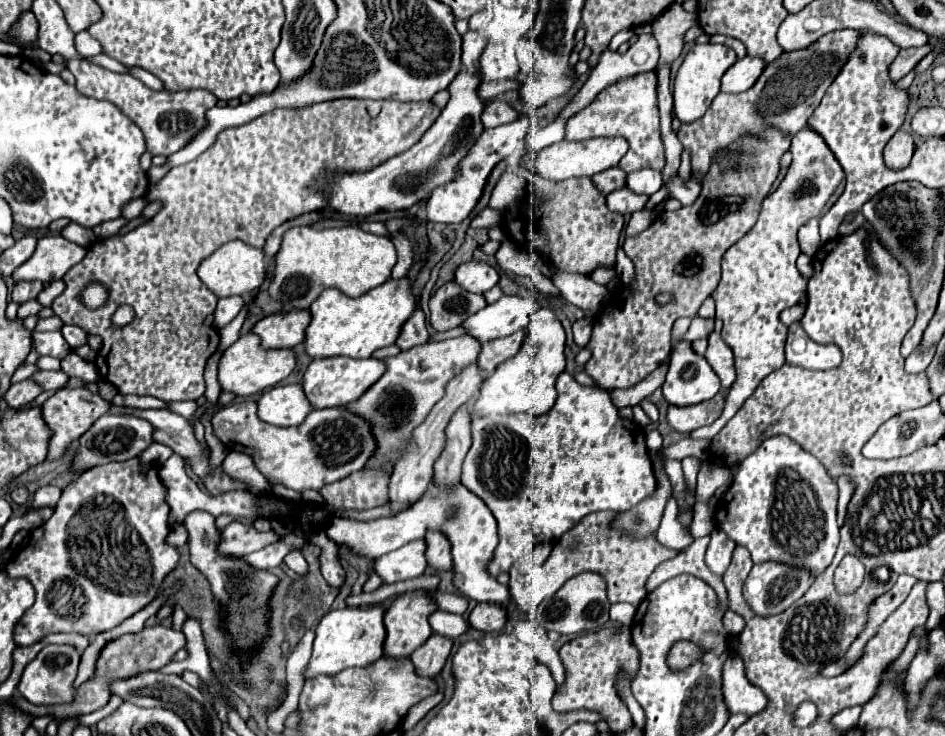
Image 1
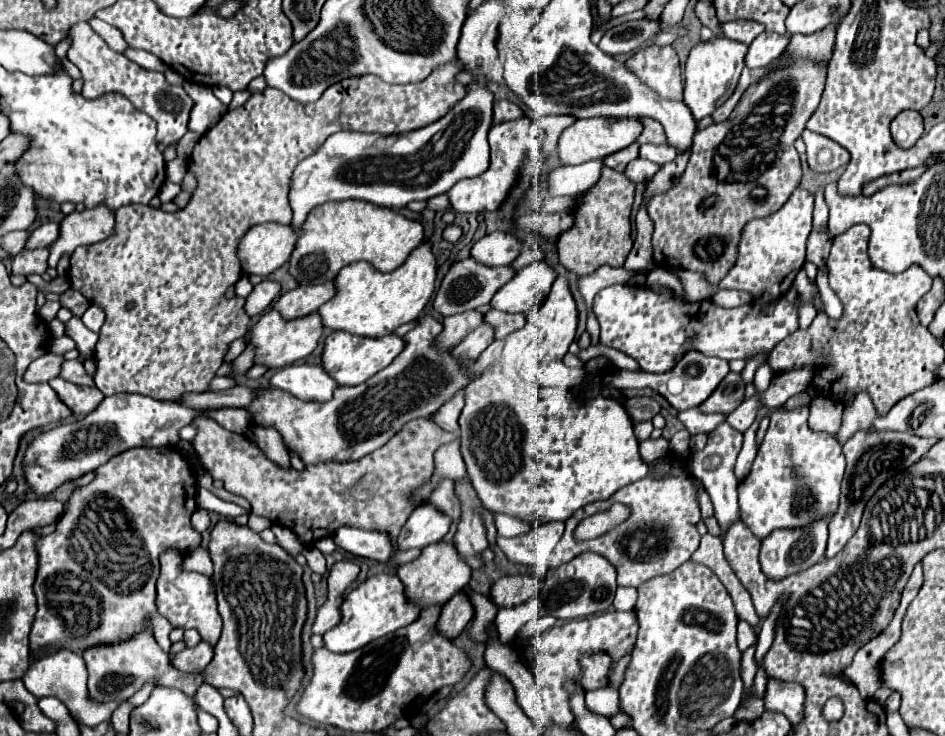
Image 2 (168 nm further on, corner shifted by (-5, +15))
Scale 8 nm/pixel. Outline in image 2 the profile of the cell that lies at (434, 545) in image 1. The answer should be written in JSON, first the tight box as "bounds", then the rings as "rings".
{"bounds":[431,479,461,521],"rings":[[[445,479],[445,481],[441,481],[437,487],[435,487],[435,491],[433,491],[433,495],[431,495],[431,505],[435,507],[435,509],[439,509],[441,513],[445,513],[447,517],[451,517],[453,521],[457,521],[459,517],[461,517],[461,509],[459,509],[459,499],[457,499],[457,495],[455,495],[455,491],[453,491],[453,481],[451,479]]]}

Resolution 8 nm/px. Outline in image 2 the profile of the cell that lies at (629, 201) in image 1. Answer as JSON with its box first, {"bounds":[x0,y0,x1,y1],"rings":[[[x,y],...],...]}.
{"bounds":[625,159,659,185],"rings":[[[635,159],[627,165],[625,175],[629,181],[639,185],[639,183],[647,183],[657,171],[659,171],[659,165],[653,165],[651,161],[645,161],[645,159]]]}

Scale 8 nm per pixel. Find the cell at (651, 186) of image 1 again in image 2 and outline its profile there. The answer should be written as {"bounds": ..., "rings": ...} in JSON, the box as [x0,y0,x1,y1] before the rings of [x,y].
{"bounds":[639,145,677,165],"rings":[[[641,145],[641,151],[639,151],[639,157],[647,159],[647,161],[653,161],[657,165],[667,165],[671,163],[675,157],[677,157],[677,151],[671,147],[671,145]]]}

